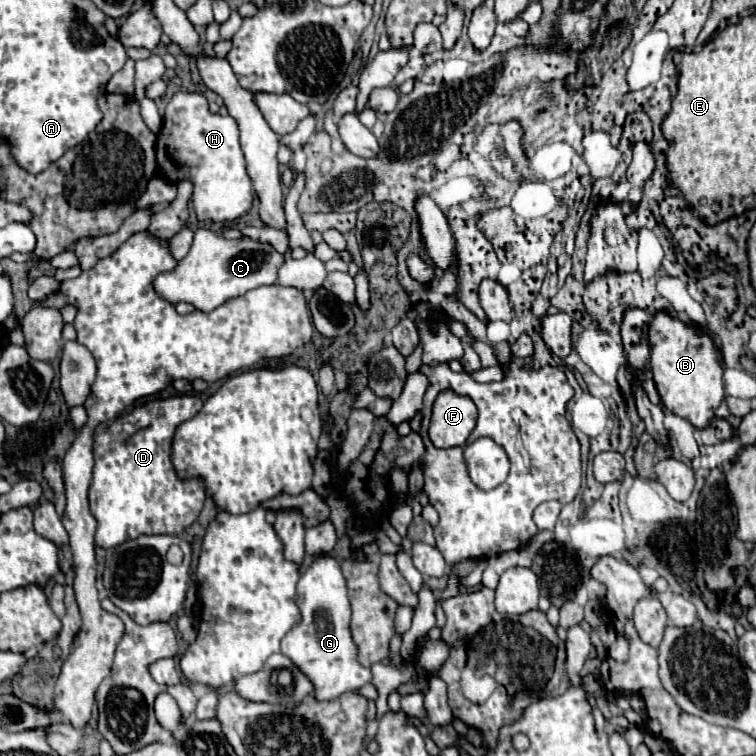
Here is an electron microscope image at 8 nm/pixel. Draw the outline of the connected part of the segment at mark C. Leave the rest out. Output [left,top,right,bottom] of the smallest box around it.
[153,228,283,312]

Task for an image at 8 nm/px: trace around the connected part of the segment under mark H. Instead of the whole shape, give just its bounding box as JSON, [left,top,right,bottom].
[157,92,253,222]

